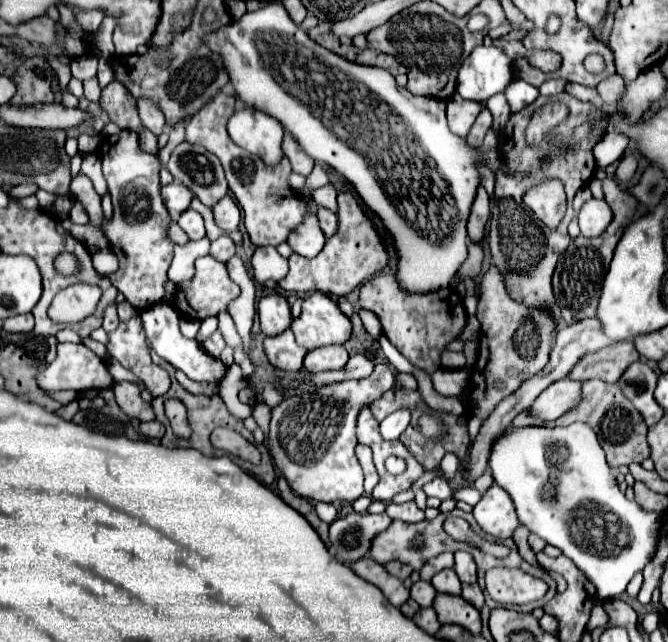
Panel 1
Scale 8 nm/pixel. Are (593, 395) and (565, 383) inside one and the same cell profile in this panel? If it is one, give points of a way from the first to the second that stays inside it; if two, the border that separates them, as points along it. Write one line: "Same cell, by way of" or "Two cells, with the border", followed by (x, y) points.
Two cells, with the border (531, 408), (531, 415), (534, 417), (540, 418), (543, 421), (557, 420), (566, 412), (580, 405), (580, 402), (583, 400), (583, 383)

